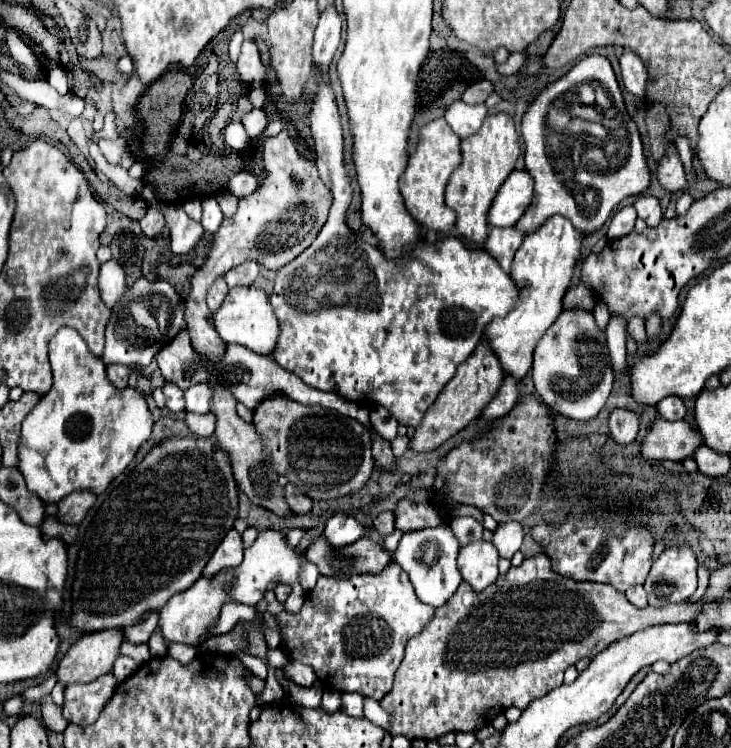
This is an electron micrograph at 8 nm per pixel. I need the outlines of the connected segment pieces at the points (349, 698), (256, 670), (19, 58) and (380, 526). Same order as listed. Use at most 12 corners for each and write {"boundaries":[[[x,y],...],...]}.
{"boundaries":[[[342,694],[342,710],[348,716],[364,716],[362,694]],[[242,651],[229,654],[238,658],[262,680],[267,678],[263,661]],[[6,30],[6,44],[14,62],[32,72],[40,70],[34,52],[16,30]],[[380,512],[374,518],[374,530],[380,536],[394,532],[394,514]]]}

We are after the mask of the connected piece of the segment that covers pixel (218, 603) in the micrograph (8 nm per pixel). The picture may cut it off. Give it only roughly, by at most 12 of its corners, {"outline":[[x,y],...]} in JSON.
{"outline":[[262,530],[238,568],[202,576],[160,610],[166,644],[200,646],[228,600],[254,606],[278,582],[302,608],[306,554]]}

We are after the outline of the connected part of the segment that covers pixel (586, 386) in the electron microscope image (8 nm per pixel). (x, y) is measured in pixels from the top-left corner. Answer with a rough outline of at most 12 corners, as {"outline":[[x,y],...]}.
{"outline":[[564,310],[534,350],[556,414],[590,420],[612,390],[606,332]]}

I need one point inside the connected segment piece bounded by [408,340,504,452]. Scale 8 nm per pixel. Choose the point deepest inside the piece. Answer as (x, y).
(476, 381)

